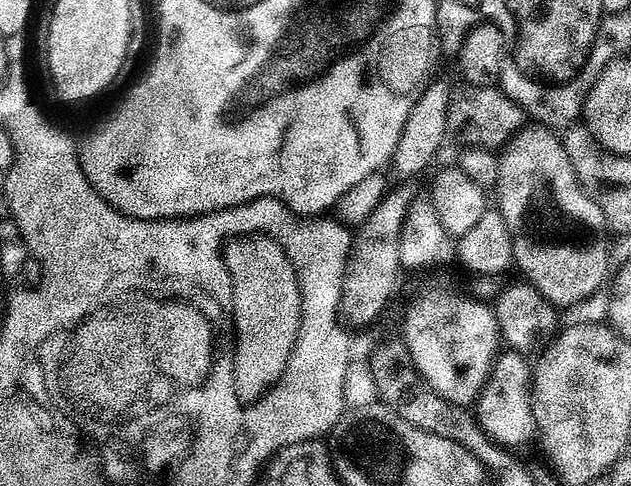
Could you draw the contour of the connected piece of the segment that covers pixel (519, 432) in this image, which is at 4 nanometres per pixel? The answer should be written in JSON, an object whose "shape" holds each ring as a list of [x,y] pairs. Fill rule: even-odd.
{"shape":[[[508,350],[495,360],[491,380],[483,386],[477,400],[477,416],[488,438],[503,449],[514,449],[518,443],[536,442],[537,424],[533,406],[533,367],[520,352]]]}

